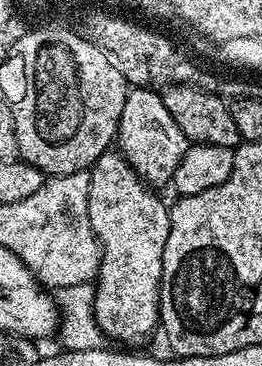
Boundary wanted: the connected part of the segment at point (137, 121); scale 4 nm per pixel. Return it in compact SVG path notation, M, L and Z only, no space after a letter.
M130 87L123 102L123 114L117 123L115 144L139 179L150 186L158 186L168 185L172 181L191 141L183 134L183 130L179 130L179 126L175 126L175 118L171 118L167 106L163 106L160 91L152 87Z

